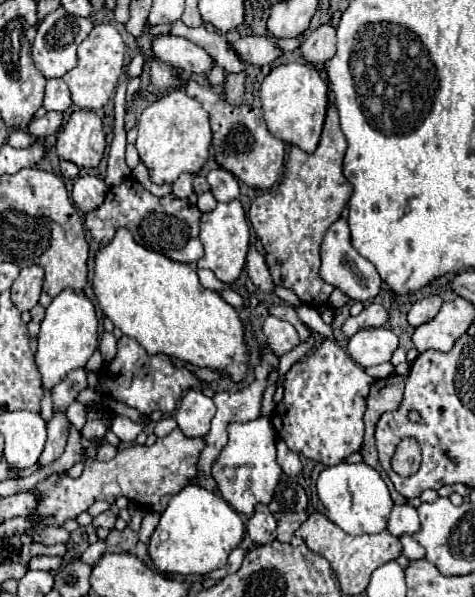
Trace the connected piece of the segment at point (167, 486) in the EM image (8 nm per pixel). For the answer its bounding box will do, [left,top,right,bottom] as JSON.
[30,429,204,527]

